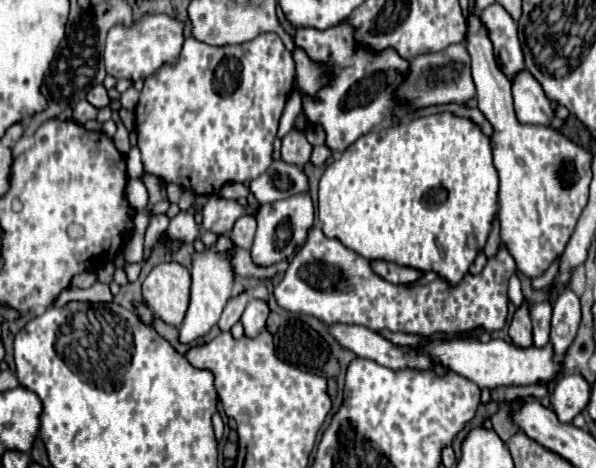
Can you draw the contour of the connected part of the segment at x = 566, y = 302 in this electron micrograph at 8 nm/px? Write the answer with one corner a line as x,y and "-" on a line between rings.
566,289
552,303
550,343
554,345
554,353
558,357
562,357
572,345
578,325
580,325
580,301
570,289

